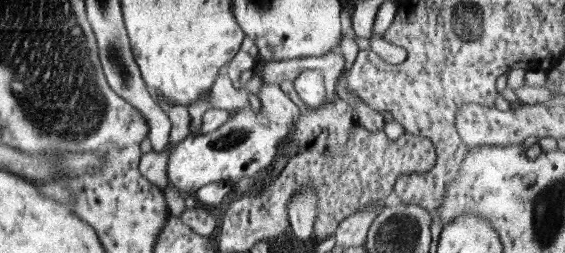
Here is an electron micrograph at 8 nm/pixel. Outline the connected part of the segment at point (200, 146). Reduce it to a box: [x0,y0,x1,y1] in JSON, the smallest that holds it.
[166,83,302,195]

